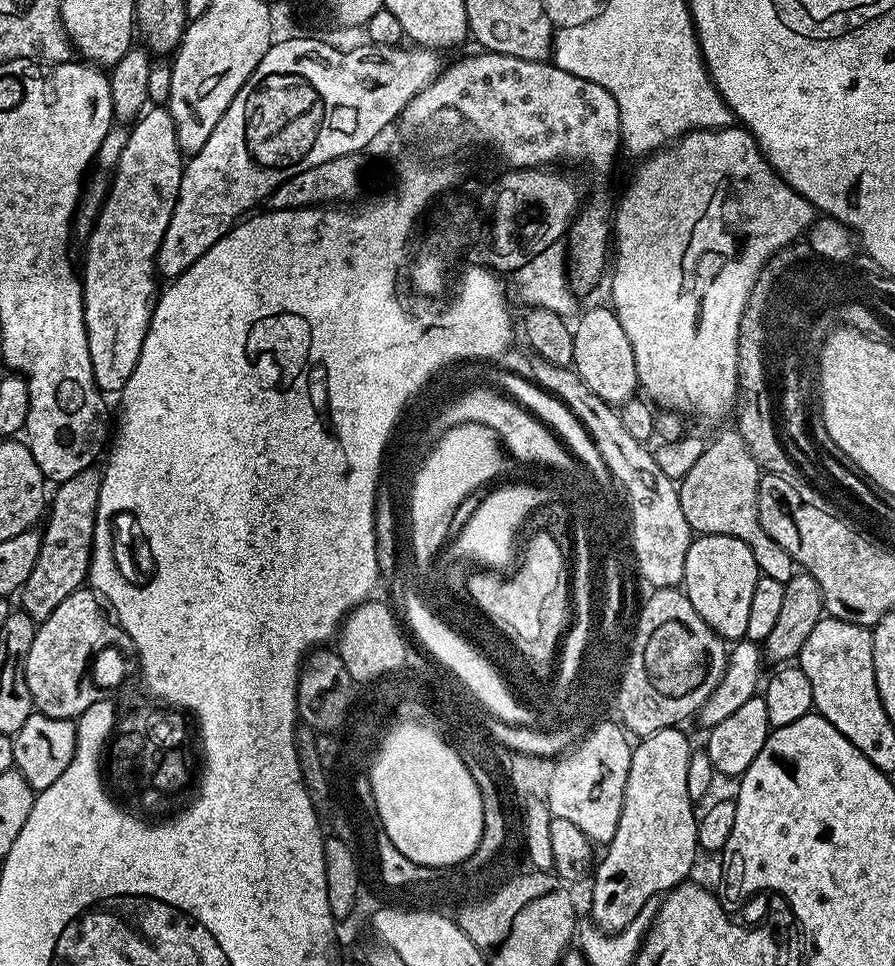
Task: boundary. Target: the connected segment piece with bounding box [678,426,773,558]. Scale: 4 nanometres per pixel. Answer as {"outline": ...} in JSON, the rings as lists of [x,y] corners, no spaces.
{"outline":[[[728,426],[725,432],[713,438],[712,444],[705,443],[698,462],[694,462],[690,474],[686,474],[678,484],[682,514],[686,514],[686,522],[693,533],[738,538],[750,546],[757,558],[763,557],[764,548],[771,549],[773,542],[766,530],[762,530],[762,522],[758,518],[761,475],[760,464],[751,456],[746,442],[735,427]]]}

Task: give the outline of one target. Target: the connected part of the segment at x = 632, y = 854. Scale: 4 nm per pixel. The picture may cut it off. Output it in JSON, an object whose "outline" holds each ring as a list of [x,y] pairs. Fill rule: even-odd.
{"outline":[[[679,727],[663,728],[643,737],[639,741],[640,745],[637,743],[632,749],[630,774],[626,774],[626,790],[622,798],[618,830],[614,830],[614,838],[603,849],[604,857],[601,860],[599,857],[594,868],[596,881],[592,884],[591,923],[605,934],[615,934],[630,926],[630,922],[638,918],[638,914],[647,904],[685,883],[691,874],[691,867],[694,866],[698,855],[698,816],[695,811],[692,813],[694,802],[690,798],[690,790],[686,790],[686,770],[690,770],[694,745],[688,741],[687,734],[680,731],[684,730]]]}

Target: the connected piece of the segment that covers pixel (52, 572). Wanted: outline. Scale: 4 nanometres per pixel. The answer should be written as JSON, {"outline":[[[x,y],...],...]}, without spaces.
{"outline":[[[90,467],[82,470],[82,474],[74,474],[74,478],[63,481],[53,496],[51,493],[44,528],[40,532],[38,562],[34,562],[30,578],[26,578],[18,593],[19,607],[31,620],[39,622],[50,618],[50,614],[54,614],[55,608],[65,598],[70,598],[70,594],[85,587],[92,557],[100,477],[101,473],[95,467]]]}

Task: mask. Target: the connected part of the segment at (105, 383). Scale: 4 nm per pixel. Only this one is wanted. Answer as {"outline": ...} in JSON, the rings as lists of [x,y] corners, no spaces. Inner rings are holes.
{"outline":[[[149,107],[131,125],[126,146],[122,149],[122,158],[118,162],[116,172],[112,176],[112,185],[108,187],[108,197],[102,206],[102,210],[96,219],[96,225],[92,227],[92,232],[88,235],[84,252],[84,272],[82,268],[82,283],[84,286],[84,321],[86,322],[86,334],[88,335],[88,345],[90,346],[90,366],[94,370],[94,378],[101,392],[105,394],[119,394],[124,391],[126,382],[130,374],[134,374],[134,366],[138,366],[138,354],[142,354],[142,342],[146,338],[146,330],[150,326],[153,307],[158,299],[158,273],[156,270],[156,255],[162,246],[162,238],[166,234],[166,226],[170,226],[170,218],[174,214],[174,206],[178,202],[178,190],[182,182],[182,153],[178,146],[178,134],[174,130],[174,118],[168,113],[167,107]]]}

